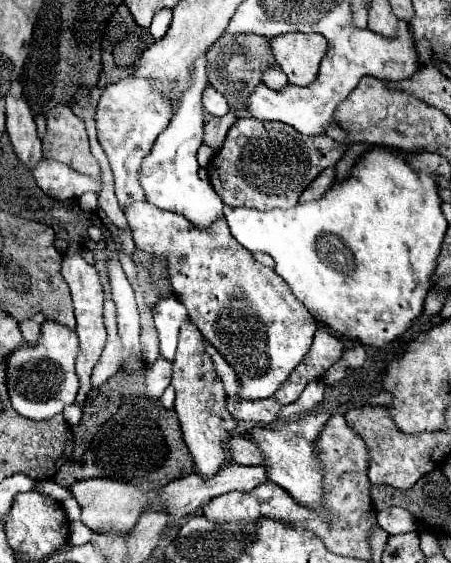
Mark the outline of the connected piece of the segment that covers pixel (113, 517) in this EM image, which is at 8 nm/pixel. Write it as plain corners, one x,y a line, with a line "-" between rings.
93,477
77,481
75,485
71,485
71,493
83,509
81,521
95,531
123,533
127,529
133,529
147,505
147,493
135,489
135,485
127,485
127,481
109,479
109,477

